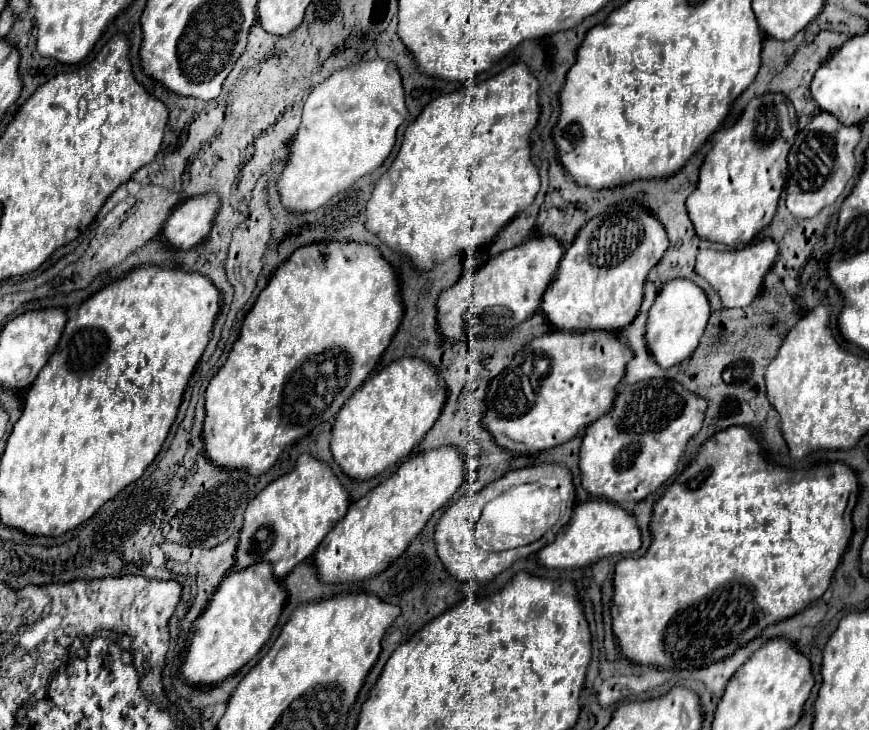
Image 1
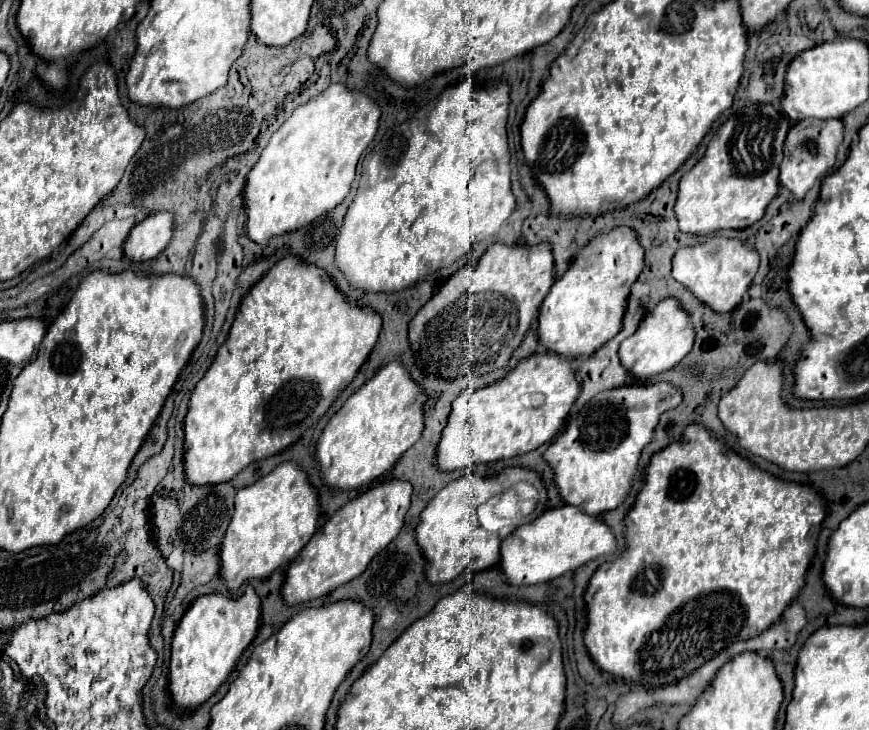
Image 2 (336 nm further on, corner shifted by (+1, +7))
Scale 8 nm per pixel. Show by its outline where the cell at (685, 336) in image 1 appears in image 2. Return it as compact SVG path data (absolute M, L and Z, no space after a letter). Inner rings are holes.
M666 297L654 307L650 315L640 321L638 331L620 345L620 361L632 375L646 379L680 363L692 351L694 339L696 333L690 315L682 309L682 305L678 305L678 301L674 301L674 297Z

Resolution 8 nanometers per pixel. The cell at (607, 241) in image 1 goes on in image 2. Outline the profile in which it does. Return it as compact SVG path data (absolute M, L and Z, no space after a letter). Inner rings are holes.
M616 227L608 233L598 233L574 257L568 271L552 285L546 295L540 317L538 337L540 343L568 359L592 355L610 337L618 335L630 287L644 269L644 249L638 235L630 227Z

